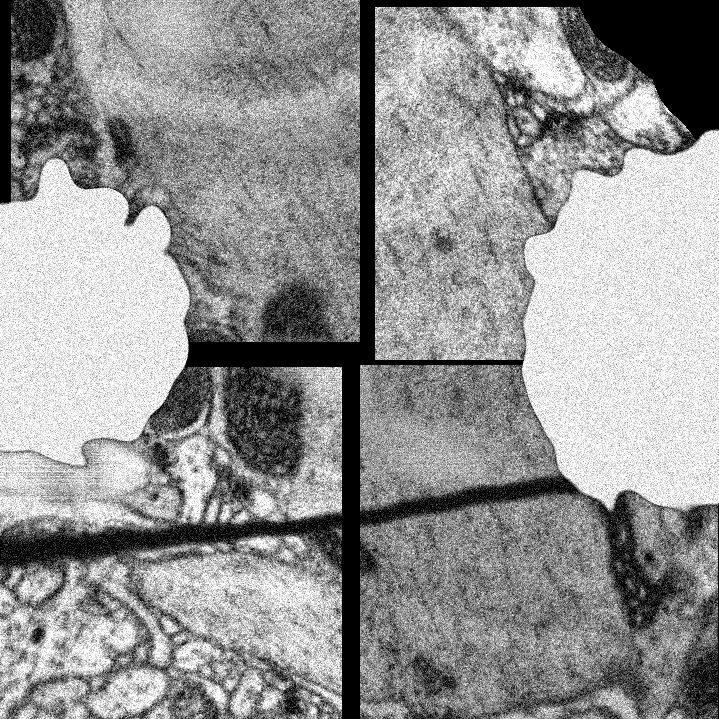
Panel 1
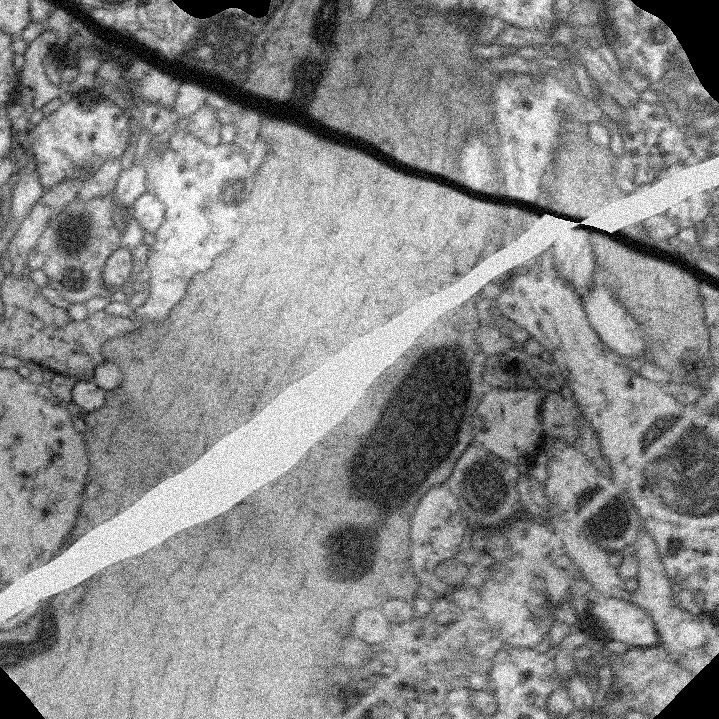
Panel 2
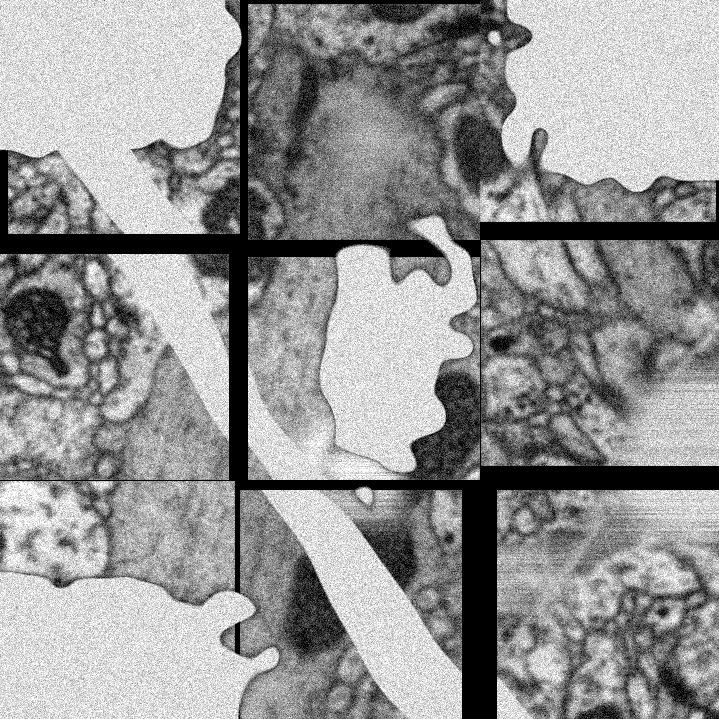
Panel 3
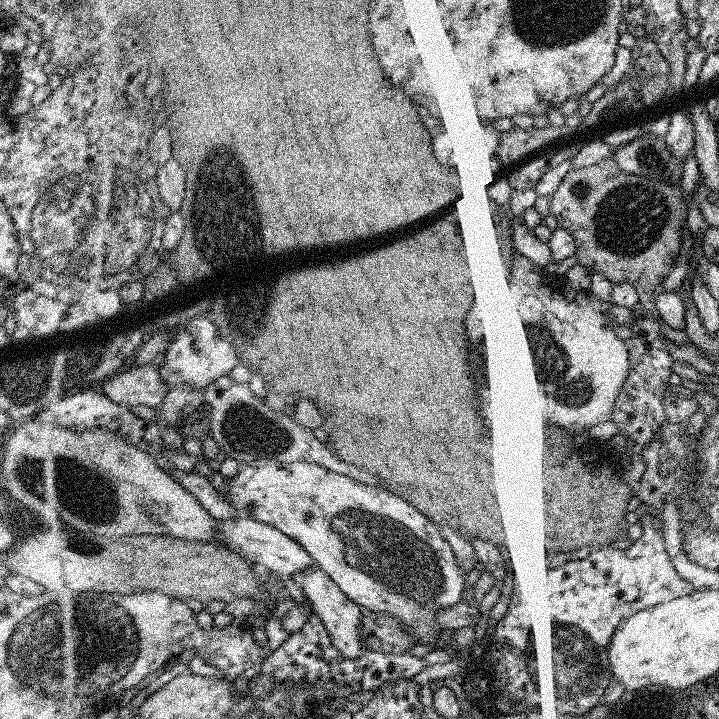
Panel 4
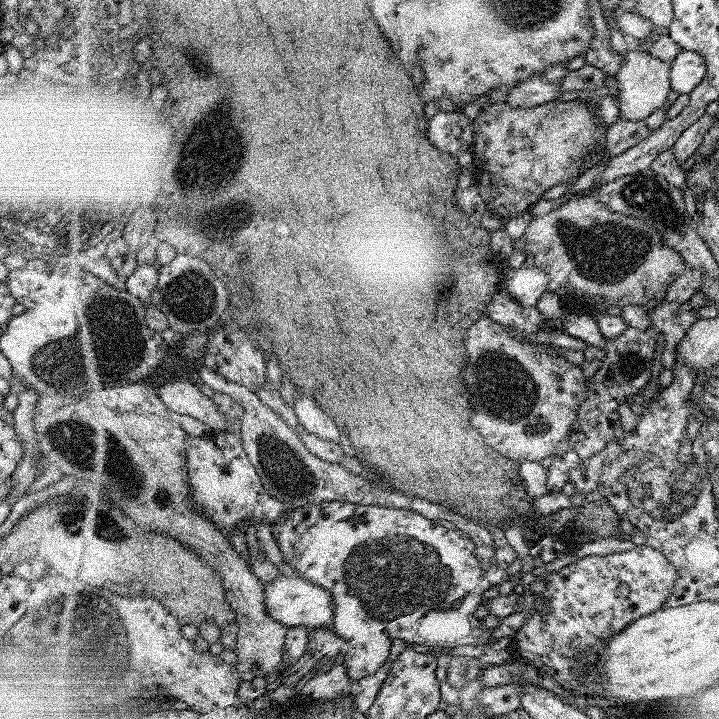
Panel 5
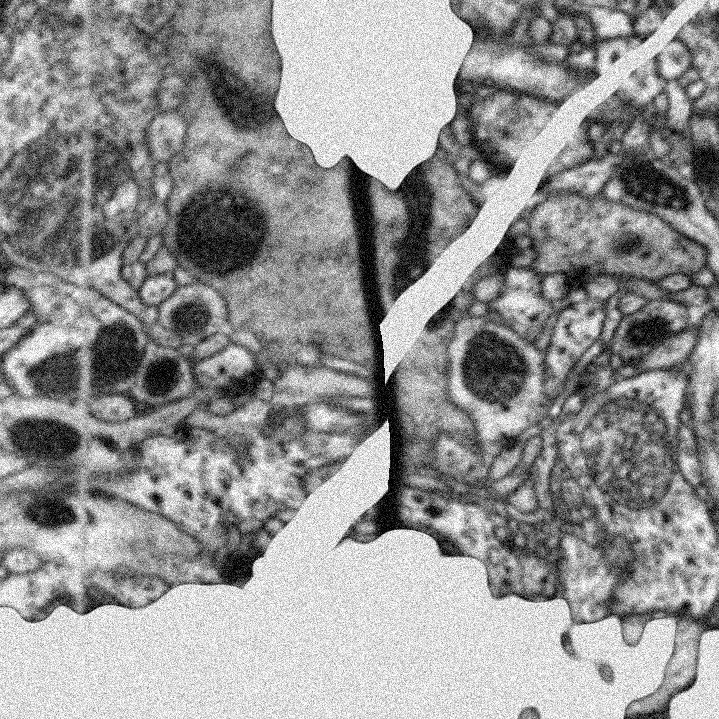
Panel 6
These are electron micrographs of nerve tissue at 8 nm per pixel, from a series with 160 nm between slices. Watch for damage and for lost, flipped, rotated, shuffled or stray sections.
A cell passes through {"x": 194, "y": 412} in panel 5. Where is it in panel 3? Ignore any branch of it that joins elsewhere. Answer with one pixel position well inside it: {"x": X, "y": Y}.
{"x": 571, "y": 439}

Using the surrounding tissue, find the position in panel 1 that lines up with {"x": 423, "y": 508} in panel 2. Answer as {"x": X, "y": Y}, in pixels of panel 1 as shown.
{"x": 236, "y": 300}

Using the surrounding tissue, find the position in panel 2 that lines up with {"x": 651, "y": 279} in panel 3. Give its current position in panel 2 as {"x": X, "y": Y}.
{"x": 662, "y": 333}

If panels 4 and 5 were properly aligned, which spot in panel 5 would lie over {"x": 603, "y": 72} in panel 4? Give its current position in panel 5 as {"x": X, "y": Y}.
{"x": 588, "y": 61}

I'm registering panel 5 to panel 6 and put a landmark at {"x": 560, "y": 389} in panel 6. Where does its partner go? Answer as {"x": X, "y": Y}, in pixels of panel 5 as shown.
{"x": 559, "y": 420}

